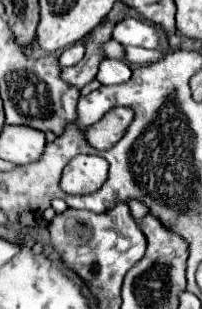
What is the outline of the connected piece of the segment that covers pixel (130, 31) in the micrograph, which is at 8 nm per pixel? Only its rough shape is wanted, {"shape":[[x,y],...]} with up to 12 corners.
{"shape":[[140,18],[118,22],[112,38],[122,46],[156,50],[160,30]]}

